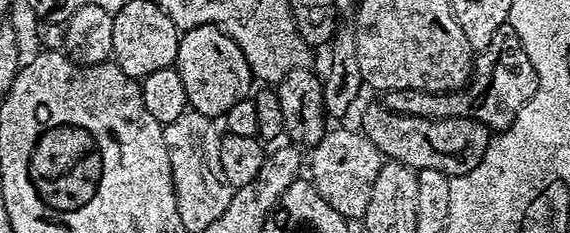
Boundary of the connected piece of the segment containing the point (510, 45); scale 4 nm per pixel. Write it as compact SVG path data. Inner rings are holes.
M507 24L496 28L496 36L488 48L477 51L470 80L461 90L451 90L448 94L387 90L384 105L394 114L411 114L413 118L474 118L491 132L501 132L516 120L516 112L532 100L537 87L536 68L532 60L528 60L528 52L524 52L516 28Z

